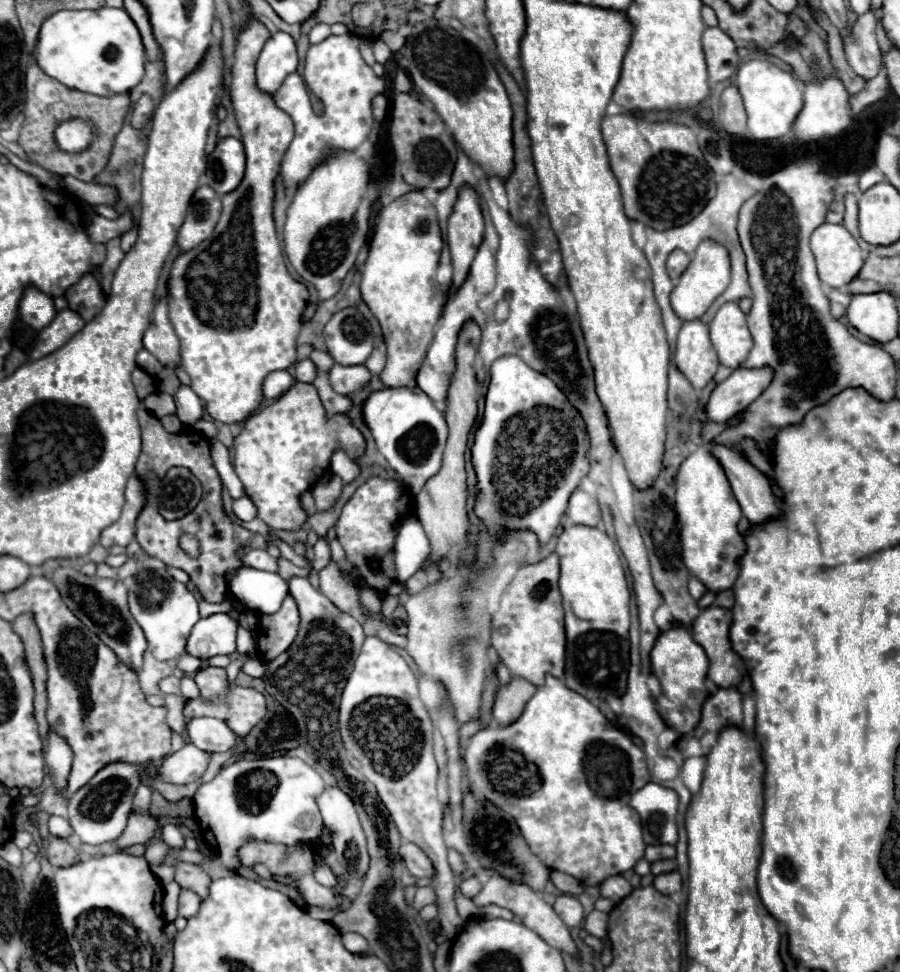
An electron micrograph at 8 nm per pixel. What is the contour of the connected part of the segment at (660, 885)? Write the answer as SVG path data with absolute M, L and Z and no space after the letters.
M674 870L674 872L668 872L668 874L660 874L660 876L656 876L654 886L656 886L662 894L674 894L674 892L678 892L678 890L682 888L680 872Z

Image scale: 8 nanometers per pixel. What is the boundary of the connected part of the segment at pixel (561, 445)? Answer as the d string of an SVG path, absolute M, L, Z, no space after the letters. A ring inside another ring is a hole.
M502 356L498 358L492 368L490 368L490 386L488 386L488 394L486 394L486 410L484 410L484 420L480 424L480 428L476 430L476 440L472 446L472 462L476 466L476 474L478 474L478 500L476 500L476 514L478 518L484 520L488 530L532 530L538 534L540 542L546 544L550 540L550 536L556 532L558 524L560 524L560 516L566 512L568 506L568 498L574 492L574 488L578 486L578 482L588 474L588 458L586 458L586 450L588 450L588 434L584 428L584 422L580 418L580 414L576 412L576 408L566 400L566 396L560 392L560 388L544 374L532 370L528 364L524 364L524 360L520 360L518 356Z

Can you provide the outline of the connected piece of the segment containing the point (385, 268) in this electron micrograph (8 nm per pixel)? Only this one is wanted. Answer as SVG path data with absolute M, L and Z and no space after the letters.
M412 190L380 210L362 270L360 292L378 318L388 346L388 362L380 374L386 386L410 386L434 336L434 326L446 302L436 282L440 250L442 236L436 208L422 190Z

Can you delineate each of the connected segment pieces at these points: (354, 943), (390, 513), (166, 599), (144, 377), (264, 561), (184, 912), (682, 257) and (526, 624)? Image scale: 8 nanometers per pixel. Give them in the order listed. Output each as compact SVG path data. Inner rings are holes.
M356 932L342 934L342 942L344 942L344 946L346 946L352 954L368 954L368 944L366 944L366 940L362 940L362 936L358 936Z
M368 478L356 494L344 504L344 510L336 522L338 540L354 566L354 580L364 588L386 592L396 578L394 572L394 536L398 520L412 508L412 498L406 494L400 482Z
M166 568L152 570L152 572L140 572L136 576L136 588L130 592L128 606L130 606L130 612L132 612L134 620L140 624L140 628L146 634L148 650L152 652L154 658L158 658L158 660L174 660L174 658L180 658L184 654L190 630L200 620L198 602L196 602L194 594L186 588L186 584L176 582L168 574ZM156 576L164 578L168 582L168 586L166 588L154 588L154 586L150 588L148 580L152 580Z
M136 368L136 370L134 370L132 380L134 380L134 386L136 386L136 392L138 392L138 398L140 398L140 400L144 400L148 394L156 392L156 388L158 388L156 378L154 378L154 376L150 376L148 372L140 370L140 368Z
M252 550L246 554L244 564L258 568L258 570L268 570L268 572L278 572L278 562L266 552L266 550Z
M182 890L180 894L180 906L178 906L178 914L184 916L186 920L190 916L196 916L198 914L198 908L200 908L200 896L194 894L192 890Z
M674 250L670 256L668 256L668 262L666 262L666 268L668 268L668 274L672 280L678 280L680 274L688 268L690 264L690 256L682 250Z
M558 554L528 566L520 566L514 580L502 594L498 612L492 614L492 646L512 676L524 678L534 686L544 684L544 674L564 676L564 610L558 592Z

